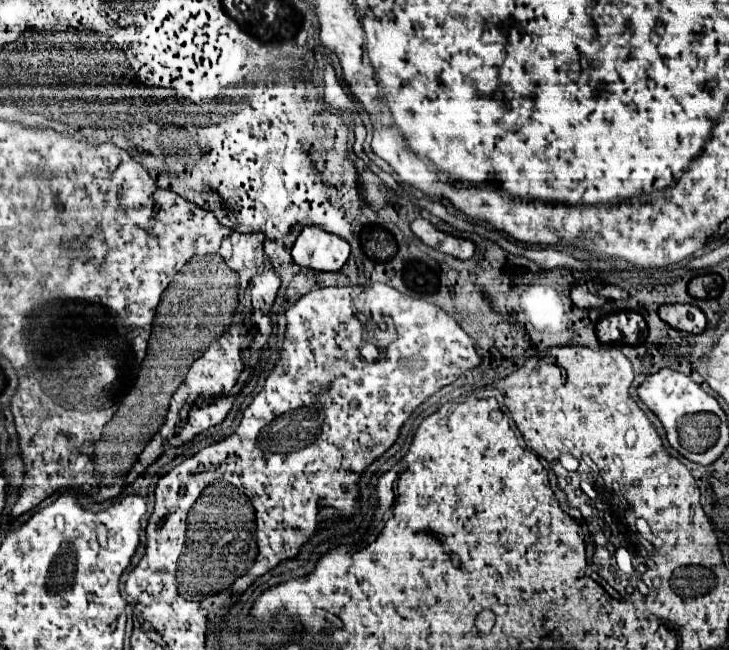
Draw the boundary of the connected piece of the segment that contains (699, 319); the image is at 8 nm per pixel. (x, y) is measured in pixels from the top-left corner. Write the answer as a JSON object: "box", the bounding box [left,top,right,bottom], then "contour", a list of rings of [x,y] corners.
{"box":[658,305,706,333],"contour":[[[662,305],[658,309],[662,321],[686,333],[702,333],[706,327],[704,313],[694,305]]]}

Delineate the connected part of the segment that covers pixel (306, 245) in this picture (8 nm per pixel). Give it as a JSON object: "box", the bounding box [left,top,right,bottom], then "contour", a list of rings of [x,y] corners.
{"box":[292,227,350,271],"contour":[[[304,227],[292,247],[292,259],[314,271],[340,271],[348,261],[350,245],[318,227]]]}

